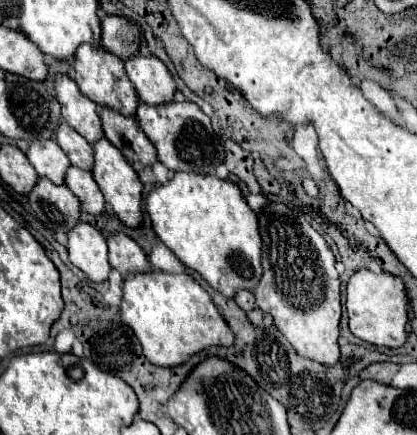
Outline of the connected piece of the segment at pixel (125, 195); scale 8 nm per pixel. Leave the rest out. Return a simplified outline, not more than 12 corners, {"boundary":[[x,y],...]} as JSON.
{"boundary":[[107,139],[93,145],[93,177],[117,217],[143,223],[143,185]]}

